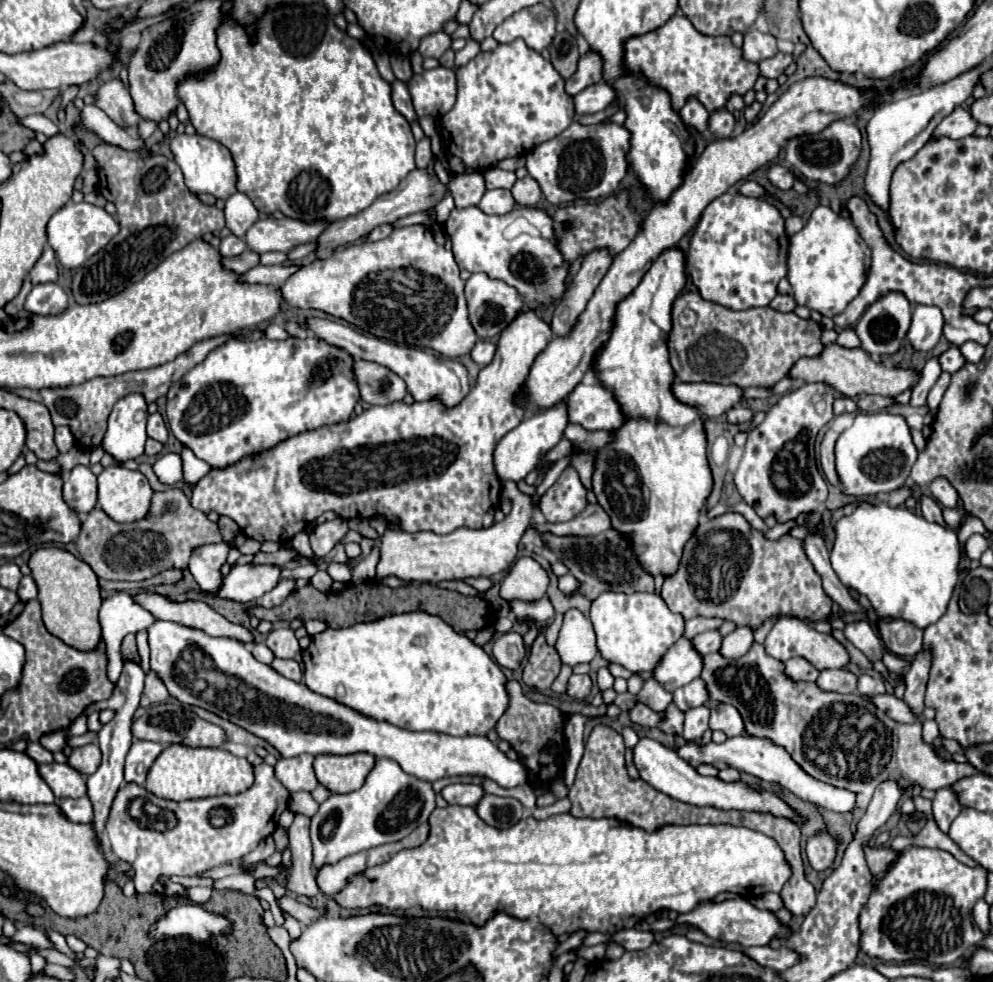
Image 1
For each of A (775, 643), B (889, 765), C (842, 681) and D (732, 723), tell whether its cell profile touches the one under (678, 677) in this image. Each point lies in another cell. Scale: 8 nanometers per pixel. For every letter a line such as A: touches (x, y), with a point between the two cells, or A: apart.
A: apart
B: touches (703, 666)
C: apart
D: apart

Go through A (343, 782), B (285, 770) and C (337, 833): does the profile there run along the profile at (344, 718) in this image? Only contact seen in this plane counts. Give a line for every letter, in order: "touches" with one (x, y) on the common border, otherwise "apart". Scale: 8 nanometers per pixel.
A: touches (347, 754)
B: touches (298, 754)
C: touches (403, 768)

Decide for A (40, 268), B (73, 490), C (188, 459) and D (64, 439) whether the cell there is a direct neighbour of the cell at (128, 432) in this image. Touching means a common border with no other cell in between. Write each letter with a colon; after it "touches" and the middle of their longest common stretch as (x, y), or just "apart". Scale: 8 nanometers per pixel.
A: apart
B: apart
C: apart
D: apart

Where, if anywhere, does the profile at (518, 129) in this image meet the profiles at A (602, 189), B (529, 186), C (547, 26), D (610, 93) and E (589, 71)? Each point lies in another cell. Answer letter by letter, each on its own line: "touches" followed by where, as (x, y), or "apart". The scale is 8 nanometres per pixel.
A: touches (549, 139)
B: apart
C: touches (524, 41)
D: touches (574, 106)
E: touches (566, 90)

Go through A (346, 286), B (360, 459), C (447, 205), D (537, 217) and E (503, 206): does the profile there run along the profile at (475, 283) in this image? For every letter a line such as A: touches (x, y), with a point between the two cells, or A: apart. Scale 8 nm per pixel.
A: touches (467, 312)
B: touches (511, 320)
C: apart
D: touches (504, 281)
E: apart

